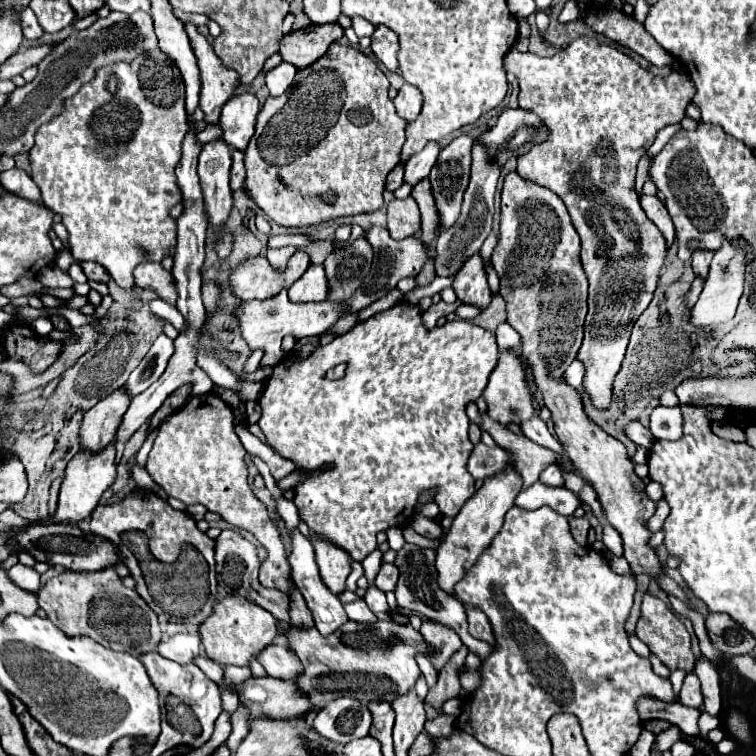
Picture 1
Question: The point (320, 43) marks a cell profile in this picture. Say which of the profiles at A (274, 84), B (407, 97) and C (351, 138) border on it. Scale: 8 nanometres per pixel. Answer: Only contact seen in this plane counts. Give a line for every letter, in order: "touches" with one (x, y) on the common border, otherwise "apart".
A: touches (291, 64)
B: apart
C: touches (318, 57)

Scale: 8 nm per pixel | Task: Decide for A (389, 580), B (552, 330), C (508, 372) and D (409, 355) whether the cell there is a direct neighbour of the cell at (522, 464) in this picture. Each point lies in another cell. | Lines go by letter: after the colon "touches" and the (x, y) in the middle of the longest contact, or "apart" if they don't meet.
A: apart
B: touches (569, 461)
C: touches (495, 420)
D: touches (465, 410)

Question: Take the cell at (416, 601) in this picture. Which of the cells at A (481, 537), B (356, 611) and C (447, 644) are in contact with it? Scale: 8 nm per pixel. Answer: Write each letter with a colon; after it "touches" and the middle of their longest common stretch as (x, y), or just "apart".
A: touches (437, 576)
B: apart
C: touches (449, 627)

